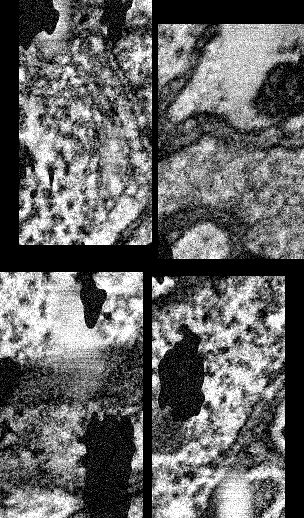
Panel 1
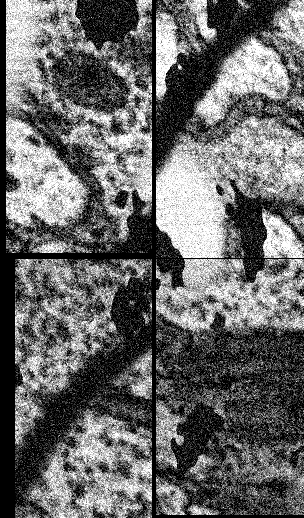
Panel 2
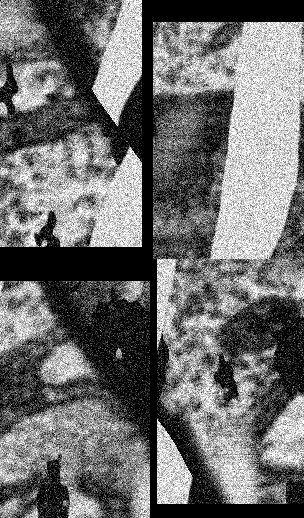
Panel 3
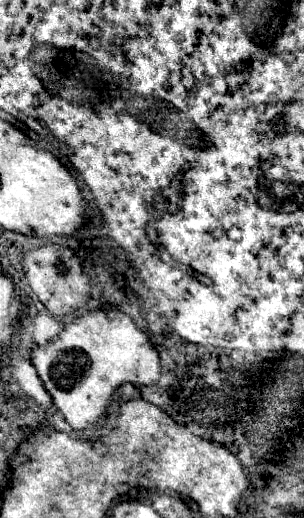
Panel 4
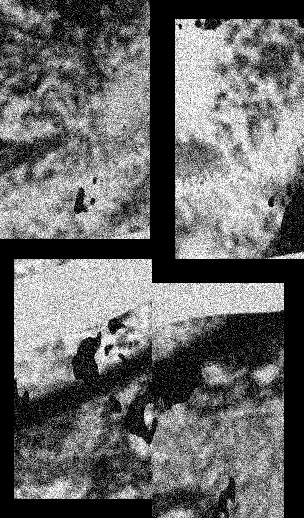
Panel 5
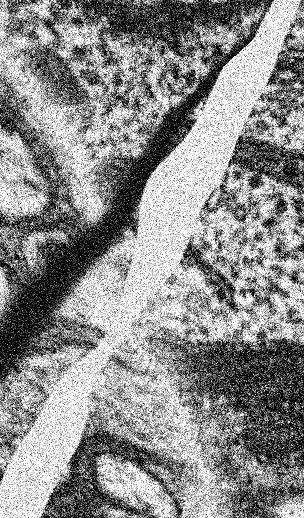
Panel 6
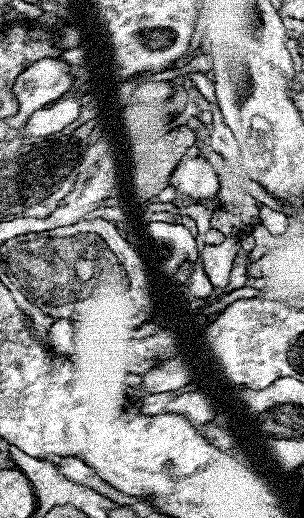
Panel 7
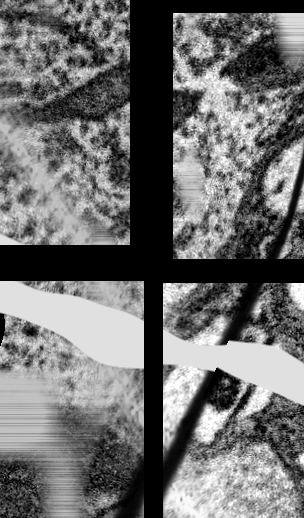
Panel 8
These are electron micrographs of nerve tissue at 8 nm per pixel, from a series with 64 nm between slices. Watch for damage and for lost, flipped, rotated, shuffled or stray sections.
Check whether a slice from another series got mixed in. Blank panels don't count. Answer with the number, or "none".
7

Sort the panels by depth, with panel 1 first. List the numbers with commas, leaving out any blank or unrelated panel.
1, 5, 6, 3, 2, 8, 4

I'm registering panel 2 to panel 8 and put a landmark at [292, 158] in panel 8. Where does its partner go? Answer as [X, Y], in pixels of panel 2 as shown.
[66, 176]

